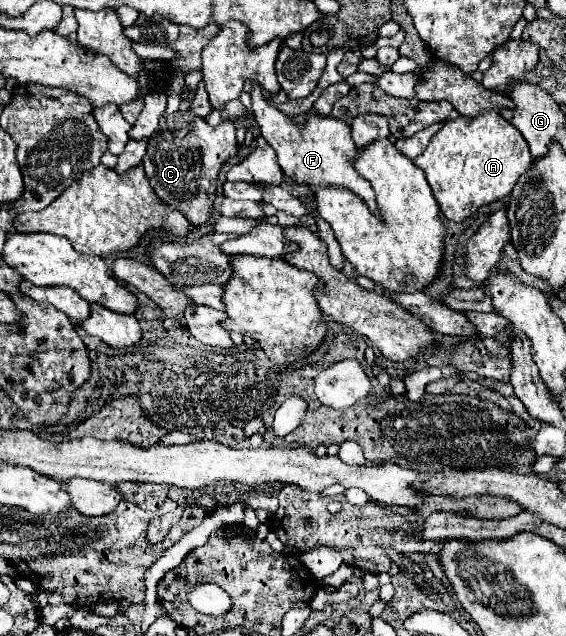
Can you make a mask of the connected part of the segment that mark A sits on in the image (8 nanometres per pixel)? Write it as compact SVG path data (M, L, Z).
M492 110L476 118L460 116L454 122L446 122L414 164L424 172L444 218L462 222L480 206L506 198L518 178L532 166L532 158L520 132Z

